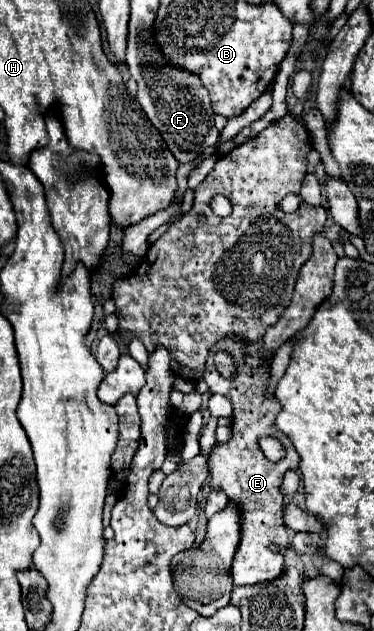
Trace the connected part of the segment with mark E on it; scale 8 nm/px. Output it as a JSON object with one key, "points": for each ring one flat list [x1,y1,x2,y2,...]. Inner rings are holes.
{"points":[[226,337,224,341,218,341,214,347,210,347,210,355,206,361,206,371,202,377,210,393,220,393,232,401,234,415,232,415,232,439,228,443,216,443,208,467,210,467,210,487,220,489,228,495,230,503,240,509,240,545,236,549,234,561,232,561,232,579,234,585,256,585,266,583,272,579,278,579,284,571,284,555,280,551,274,551,268,547,268,543,274,543,278,549,288,547,288,533,282,521,284,513,284,497,278,491,282,477,288,469,298,467,298,453,292,447,290,439,284,437,276,427,274,419,280,411,280,403,272,397,266,397,264,389,268,383,268,371,264,367,246,367,244,365,244,345,236,341,236,337],[220,349,226,349,236,365,236,375,230,379,224,379,216,371,214,357],[262,437,274,437,278,439,286,455,278,463,268,461,262,455,262,449,258,445,258,439]]}

